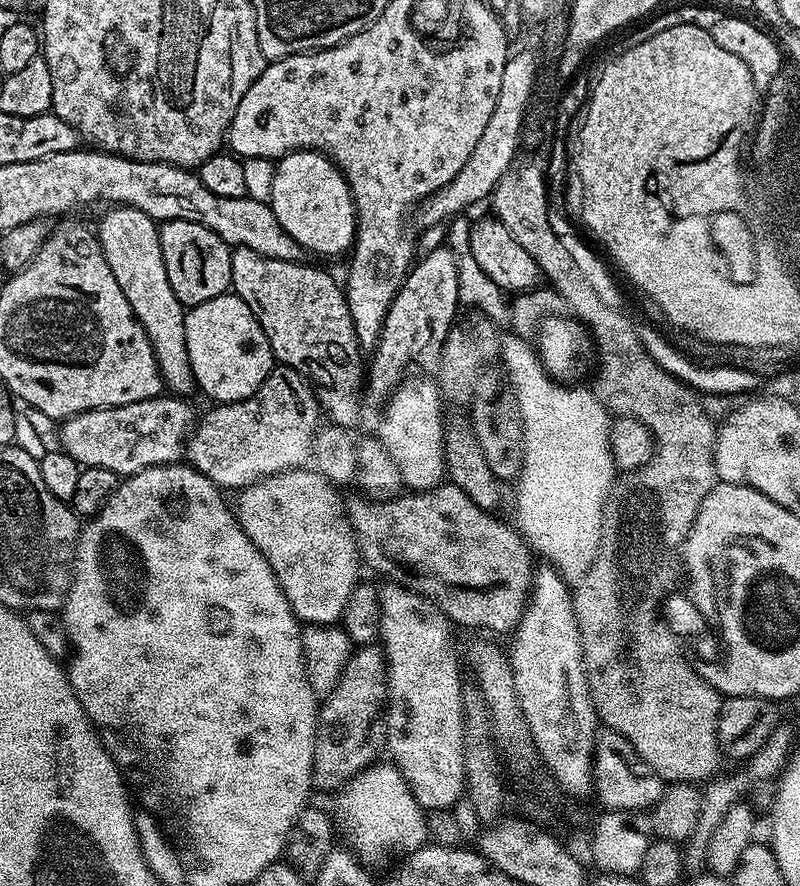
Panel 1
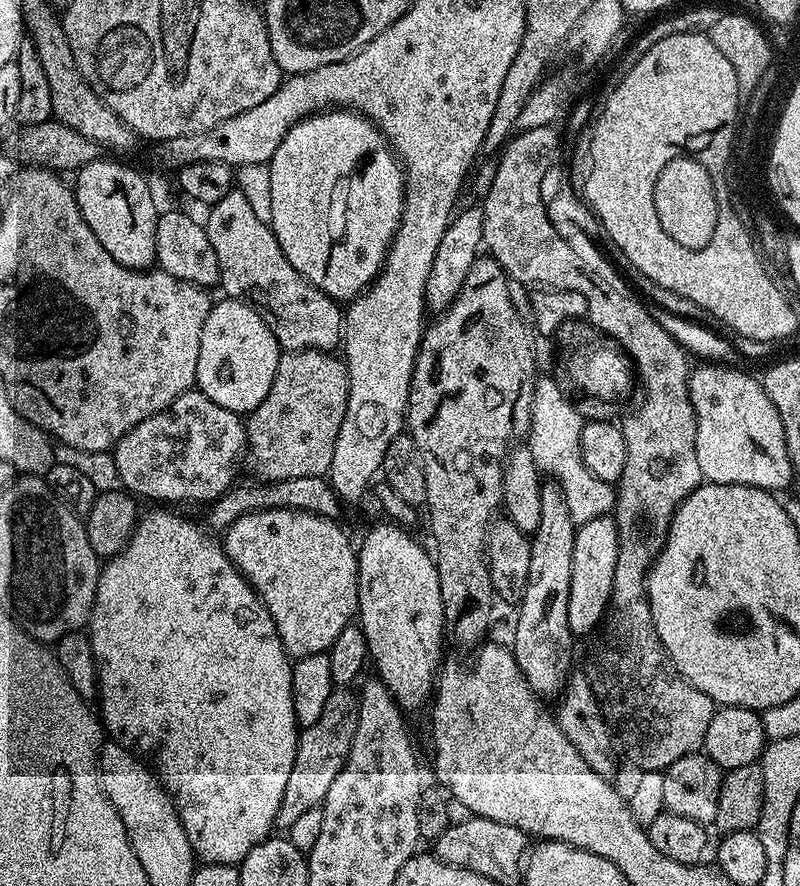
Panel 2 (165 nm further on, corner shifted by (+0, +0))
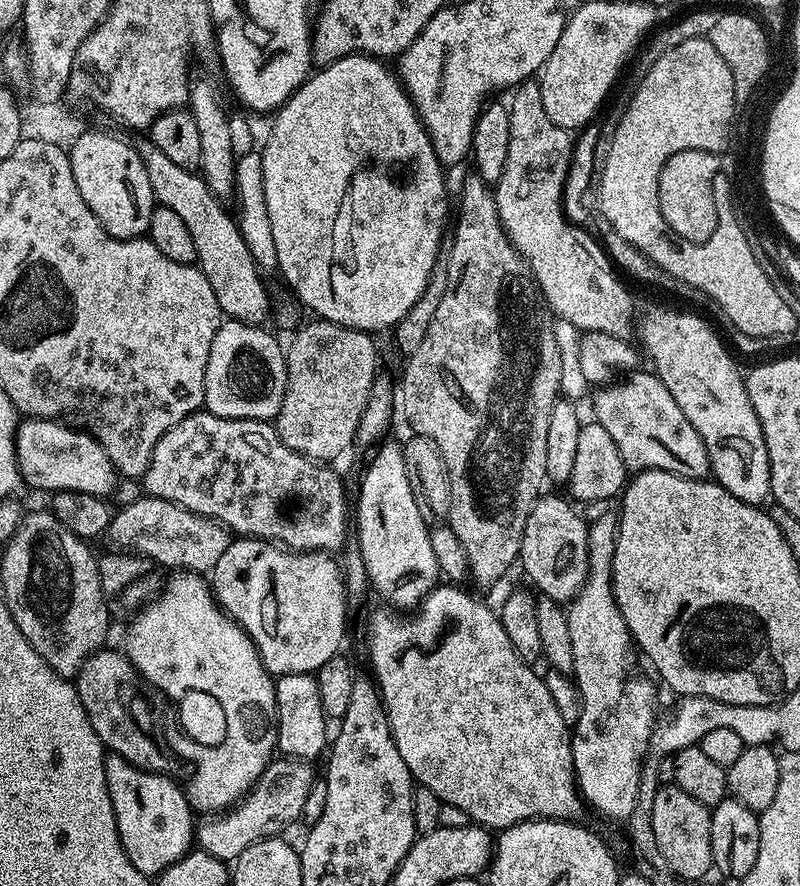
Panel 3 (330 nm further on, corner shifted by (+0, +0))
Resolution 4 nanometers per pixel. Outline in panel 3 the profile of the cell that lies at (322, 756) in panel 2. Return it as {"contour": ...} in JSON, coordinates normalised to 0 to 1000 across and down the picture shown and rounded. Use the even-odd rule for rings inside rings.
{"contour":[[[341,857],[304,903],[274,919],[256,920],[251,924],[255,927],[244,931],[243,948],[249,960],[268,964],[268,968],[281,973],[293,973],[308,955],[318,955],[318,950],[354,940],[354,935],[371,929],[378,910],[383,910],[383,896],[388,896],[393,879],[390,866],[384,858]]]}

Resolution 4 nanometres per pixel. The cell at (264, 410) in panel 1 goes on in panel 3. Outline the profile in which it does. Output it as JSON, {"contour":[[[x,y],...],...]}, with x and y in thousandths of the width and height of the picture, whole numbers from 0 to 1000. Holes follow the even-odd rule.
{"contour":[[[390,359],[390,362],[379,370],[379,368],[369,371],[368,378],[370,380],[365,384],[365,389],[359,389],[358,405],[360,409],[360,430],[358,431],[358,440],[353,449],[353,458],[348,463],[343,475],[343,482],[348,494],[353,494],[353,499],[358,503],[363,503],[363,508],[368,508],[373,512],[378,512],[384,519],[394,519],[396,521],[420,521],[425,514],[434,508],[435,505],[441,505],[445,495],[445,486],[453,476],[453,467],[460,457],[460,450],[465,447],[466,437],[473,428],[470,421],[470,388],[464,378],[458,375],[449,375],[441,370],[429,370],[411,361],[401,361],[399,359]]]}

